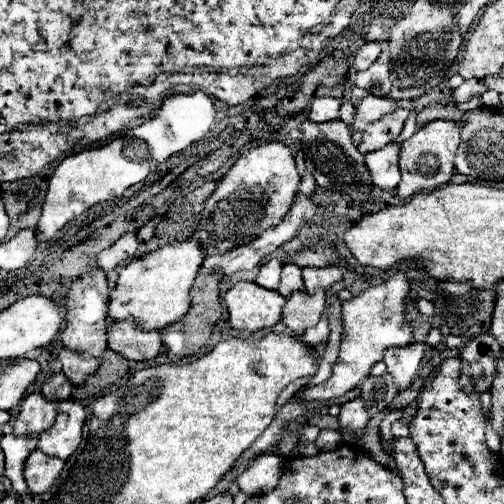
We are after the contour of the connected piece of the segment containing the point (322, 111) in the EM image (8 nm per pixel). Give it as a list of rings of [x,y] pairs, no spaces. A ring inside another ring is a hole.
[[[315,98],[311,104],[309,120],[311,122],[329,122],[339,118],[341,102],[337,98]]]

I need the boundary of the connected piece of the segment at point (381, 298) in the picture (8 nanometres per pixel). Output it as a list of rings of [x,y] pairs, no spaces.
[[[397,272],[387,282],[379,286],[371,286],[365,292],[353,296],[351,300],[341,302],[341,320],[343,320],[343,332],[341,332],[341,344],[339,344],[339,356],[333,364],[331,378],[301,388],[299,398],[309,400],[331,400],[347,394],[353,390],[363,378],[369,376],[369,368],[383,360],[383,350],[389,346],[405,346],[413,342],[413,330],[405,322],[405,298],[409,292],[409,282],[403,272]]]

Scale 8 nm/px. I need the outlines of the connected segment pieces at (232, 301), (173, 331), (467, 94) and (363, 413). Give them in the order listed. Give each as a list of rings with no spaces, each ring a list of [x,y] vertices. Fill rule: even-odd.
[[[237,282],[227,290],[225,304],[231,326],[253,334],[257,330],[271,328],[281,320],[285,298],[255,282]]]
[[[201,274],[195,280],[193,288],[191,288],[191,308],[185,314],[185,318],[179,320],[177,324],[171,324],[171,326],[167,326],[167,328],[161,330],[163,346],[167,348],[167,356],[171,360],[179,360],[179,358],[185,358],[185,356],[193,356],[193,354],[197,354],[209,342],[209,336],[211,336],[215,324],[221,318],[219,282],[221,280],[219,280],[217,274]]]
[[[471,78],[471,80],[465,80],[459,88],[453,90],[451,100],[453,100],[455,104],[463,104],[463,102],[471,100],[473,96],[481,96],[485,90],[487,90],[487,86],[483,84],[483,80],[475,80],[475,78]]]
[[[355,398],[355,400],[349,400],[341,406],[341,412],[339,412],[339,424],[343,428],[345,434],[351,434],[351,432],[357,432],[361,434],[363,428],[367,426],[367,410],[365,410],[365,404],[363,404],[363,398]]]

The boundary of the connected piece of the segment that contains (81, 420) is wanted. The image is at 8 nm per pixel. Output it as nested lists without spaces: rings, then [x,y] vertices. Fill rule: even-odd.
[[[63,400],[59,402],[59,414],[55,424],[39,436],[39,450],[67,460],[81,442],[81,430],[85,424],[87,412],[77,400]]]

